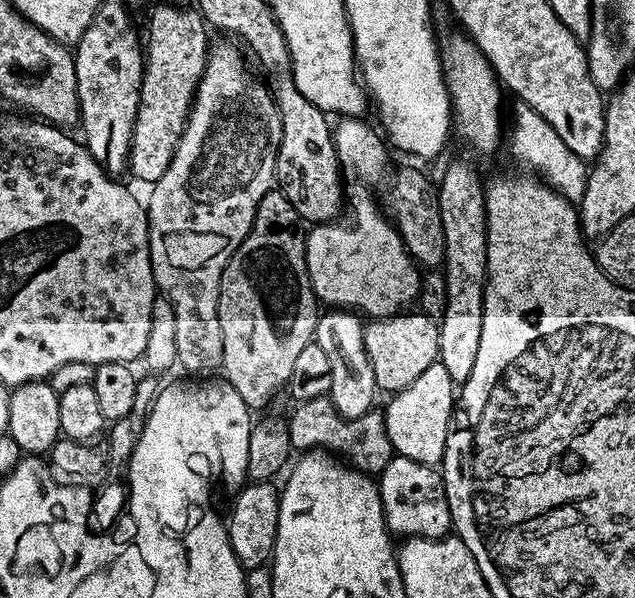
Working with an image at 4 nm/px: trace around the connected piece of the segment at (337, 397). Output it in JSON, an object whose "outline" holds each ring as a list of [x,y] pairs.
{"outline":[[[328,312],[316,322],[314,342],[326,350],[332,367],[331,397],[338,414],[345,420],[362,418],[373,411],[372,404],[378,397],[374,366],[370,366],[370,358],[366,354],[364,341],[365,321],[360,321],[352,312]]]}

